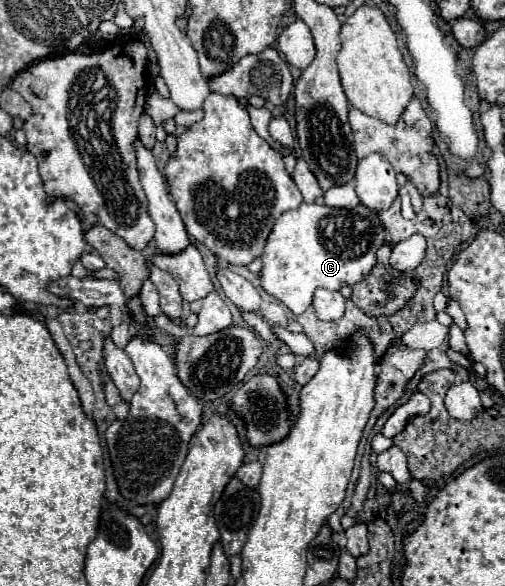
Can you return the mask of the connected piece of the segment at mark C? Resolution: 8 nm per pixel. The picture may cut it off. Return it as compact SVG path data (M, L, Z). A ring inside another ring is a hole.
M301 204L297 210L285 212L277 218L269 238L267 246L263 250L263 270L261 270L261 286L267 294L281 300L293 314L303 314L313 300L315 288L327 288L327 290L341 290L343 286L355 286L361 282L371 268L377 264L375 252L379 246L383 246L385 240L385 228L377 216L375 210L369 210L367 206L359 204L351 210L343 208L329 208L318 204Z

